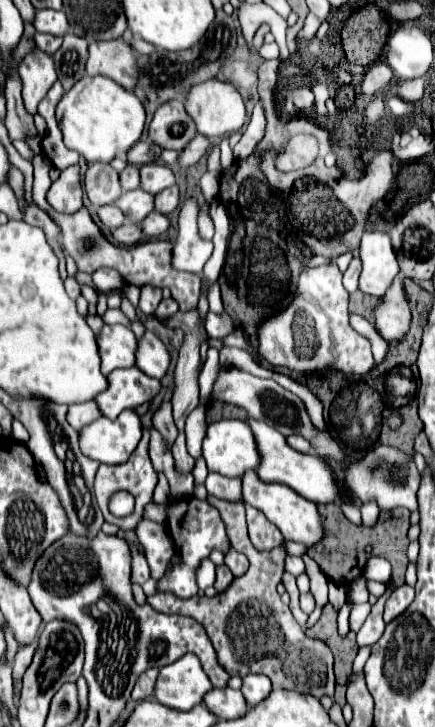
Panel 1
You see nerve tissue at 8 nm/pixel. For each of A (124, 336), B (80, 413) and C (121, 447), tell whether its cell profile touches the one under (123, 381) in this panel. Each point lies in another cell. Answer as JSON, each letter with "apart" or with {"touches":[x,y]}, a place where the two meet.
{"A":{"touches":[119,368]},"B":{"touches":[97,408]},"C":{"touches":[118,415]}}

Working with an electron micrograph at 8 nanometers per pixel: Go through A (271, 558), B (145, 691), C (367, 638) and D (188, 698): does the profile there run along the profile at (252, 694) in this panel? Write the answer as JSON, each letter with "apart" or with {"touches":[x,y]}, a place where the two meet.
{"A":{"touches":[260,674]},"B":"apart","C":"apart","D":"apart"}

